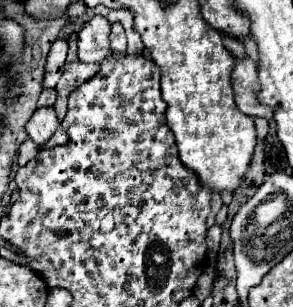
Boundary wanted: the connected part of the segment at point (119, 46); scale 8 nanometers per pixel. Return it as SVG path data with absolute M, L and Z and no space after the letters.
M120 22L112 24L112 30L110 30L110 48L114 52L126 52L126 34L124 34L124 28L122 28Z

